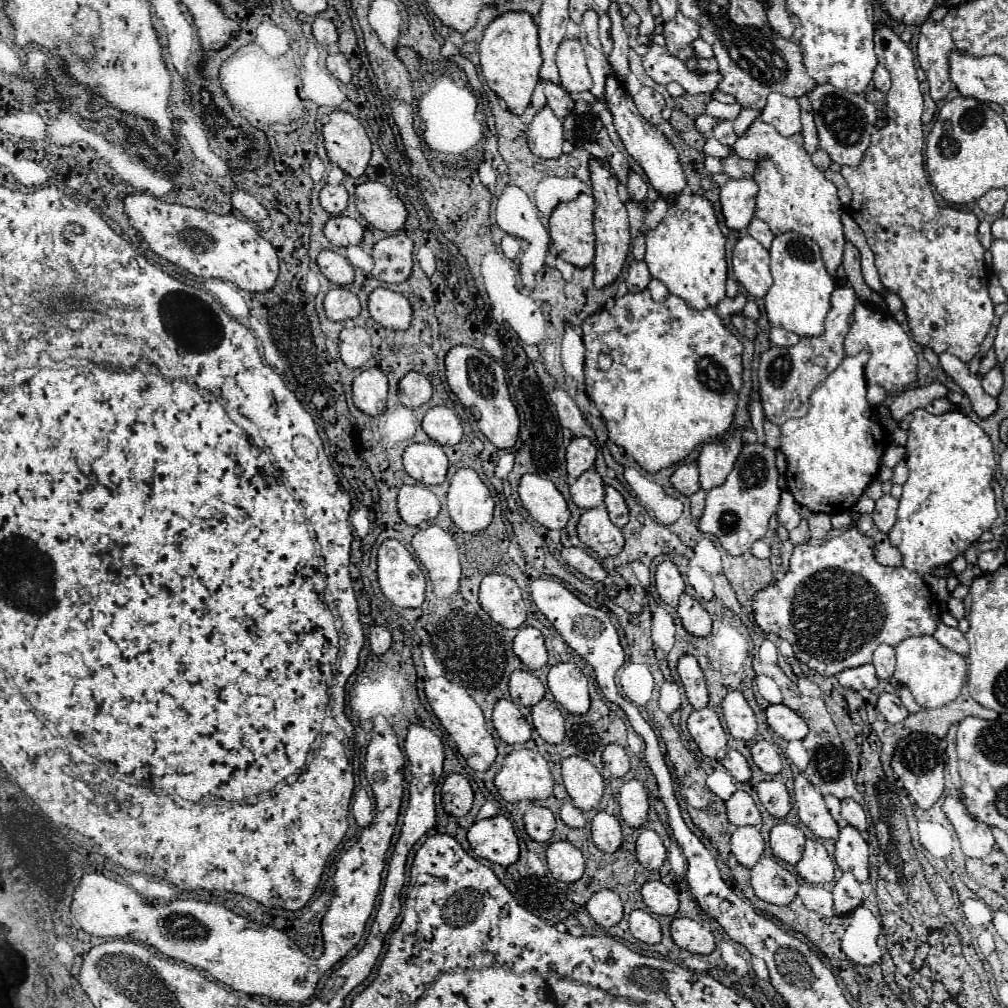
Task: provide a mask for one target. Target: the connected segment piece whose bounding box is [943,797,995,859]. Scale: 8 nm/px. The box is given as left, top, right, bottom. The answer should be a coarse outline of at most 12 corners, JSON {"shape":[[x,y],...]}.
{"shape":[[945,797],[953,823],[967,857],[987,857],[995,839],[961,801]]}

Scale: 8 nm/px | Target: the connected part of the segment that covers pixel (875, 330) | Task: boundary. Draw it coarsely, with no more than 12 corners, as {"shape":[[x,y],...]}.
{"shape":[[867,309],[845,353],[867,349],[867,383],[895,393],[917,381],[915,342],[889,313]]}

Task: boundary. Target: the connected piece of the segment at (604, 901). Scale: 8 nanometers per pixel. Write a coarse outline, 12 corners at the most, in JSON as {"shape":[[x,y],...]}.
{"shape":[[597,891],[585,907],[601,927],[623,917],[615,891]]}

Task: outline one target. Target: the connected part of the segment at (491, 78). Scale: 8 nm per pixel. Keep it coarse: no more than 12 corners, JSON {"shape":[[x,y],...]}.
{"shape":[[507,11],[479,43],[487,85],[521,115],[543,65],[535,19]]}

